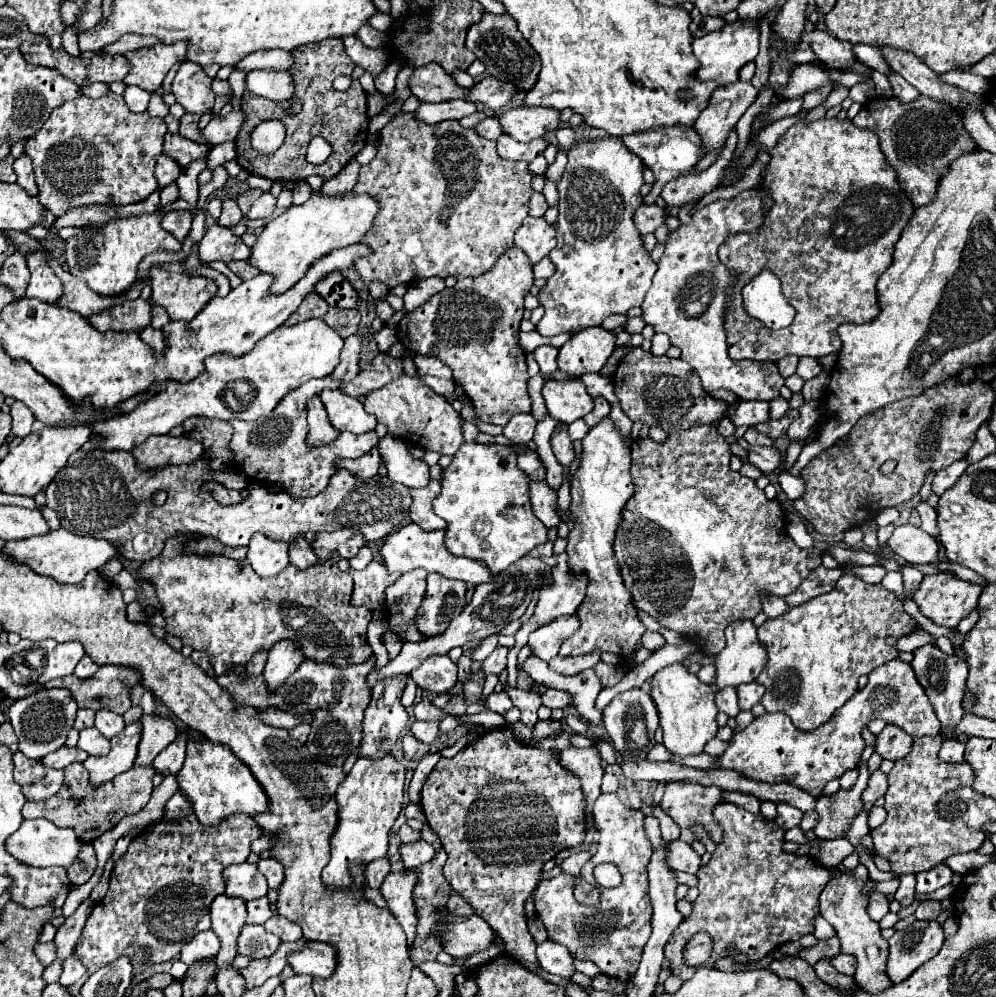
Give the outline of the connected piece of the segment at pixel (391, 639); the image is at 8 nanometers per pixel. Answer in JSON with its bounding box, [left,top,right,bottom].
[383,630,403,659]

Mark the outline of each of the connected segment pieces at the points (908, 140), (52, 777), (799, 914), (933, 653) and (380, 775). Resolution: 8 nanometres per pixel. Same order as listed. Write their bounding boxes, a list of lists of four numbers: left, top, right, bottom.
[[853,97,979,207],[13,751,63,801],[665,803,833,981],[911,643,967,727],[323,755,405,887]]

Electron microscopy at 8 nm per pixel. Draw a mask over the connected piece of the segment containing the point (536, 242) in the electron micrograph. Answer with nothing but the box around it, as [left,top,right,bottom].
[515,217,555,265]

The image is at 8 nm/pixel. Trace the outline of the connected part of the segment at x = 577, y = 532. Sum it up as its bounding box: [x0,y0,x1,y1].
[559,417,645,663]

